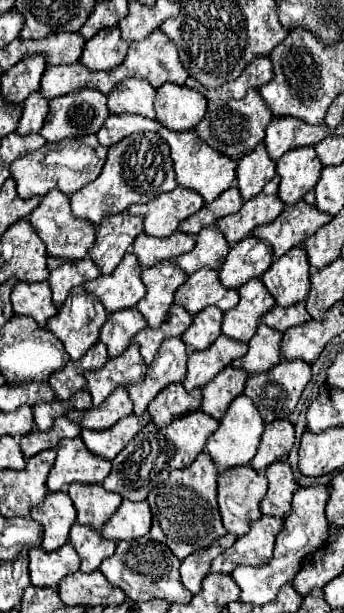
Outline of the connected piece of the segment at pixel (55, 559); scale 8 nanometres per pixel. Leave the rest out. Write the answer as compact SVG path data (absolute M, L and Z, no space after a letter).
M70 543L52 553L46 553L38 547L30 549L30 581L36 587L56 589L60 579L64 579L68 573L78 571L78 567L80 559Z

